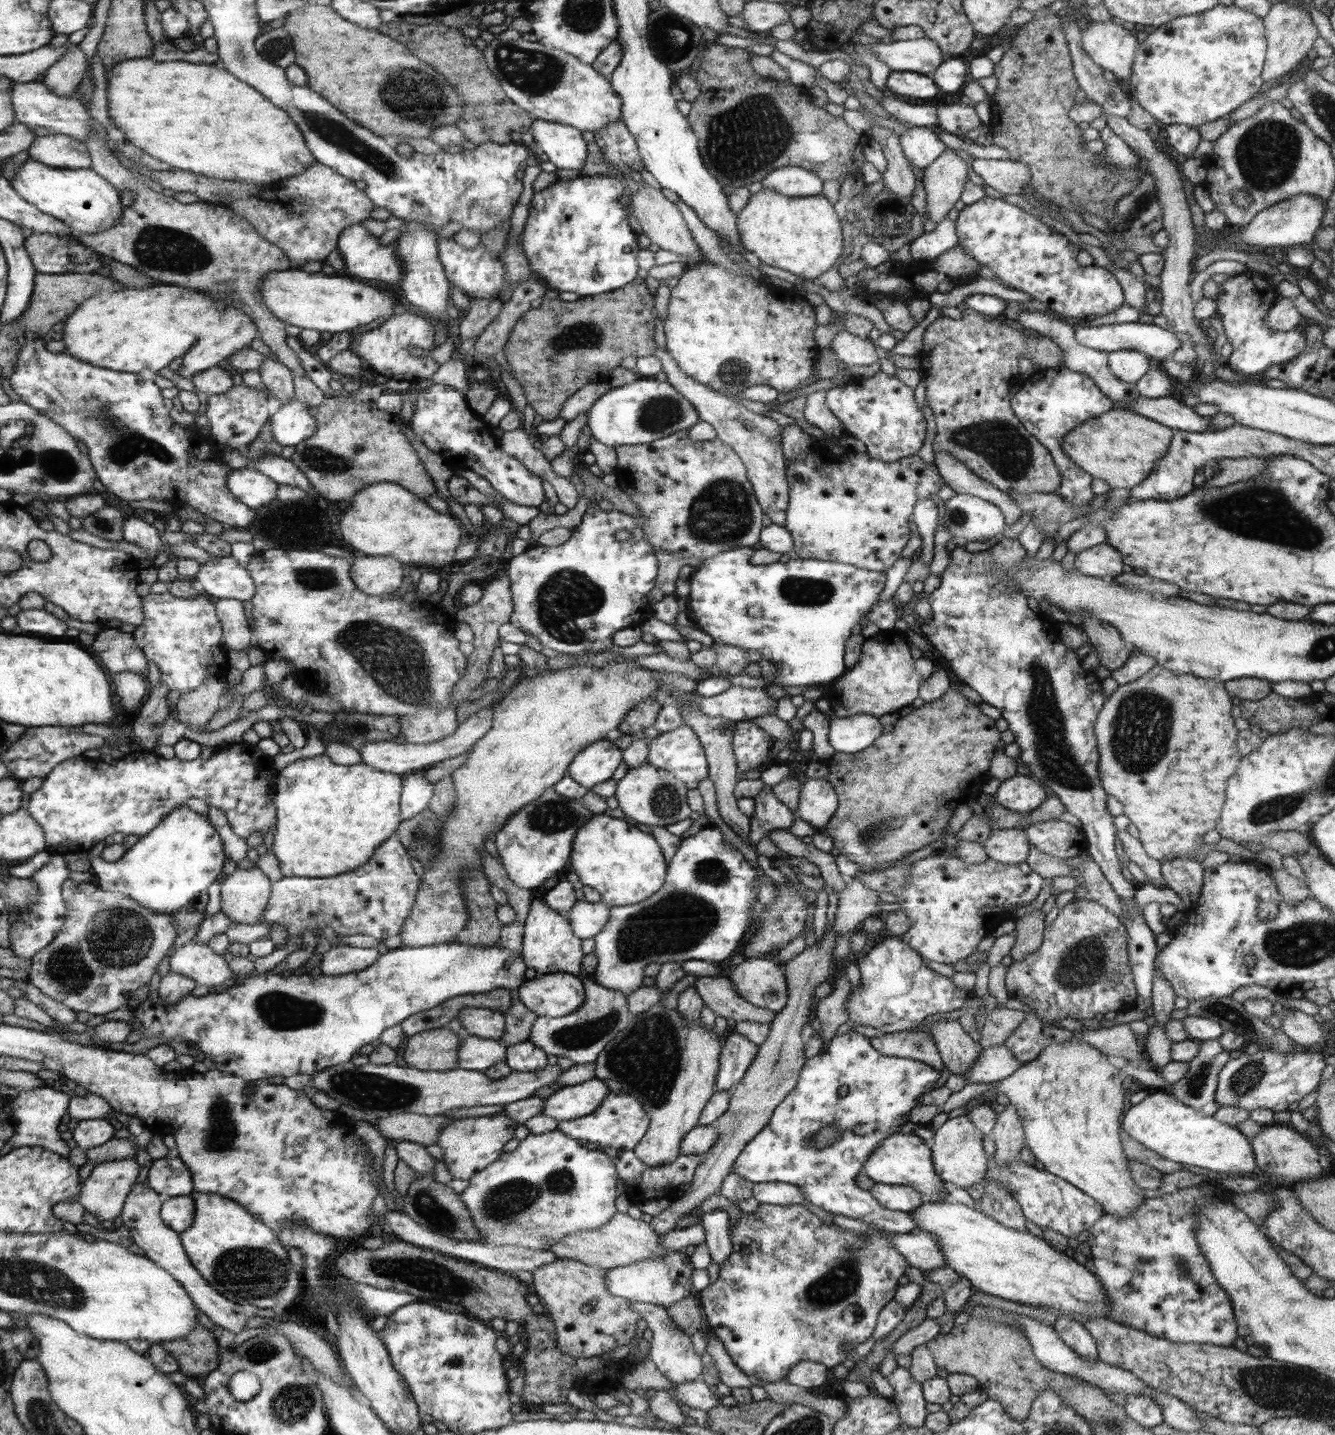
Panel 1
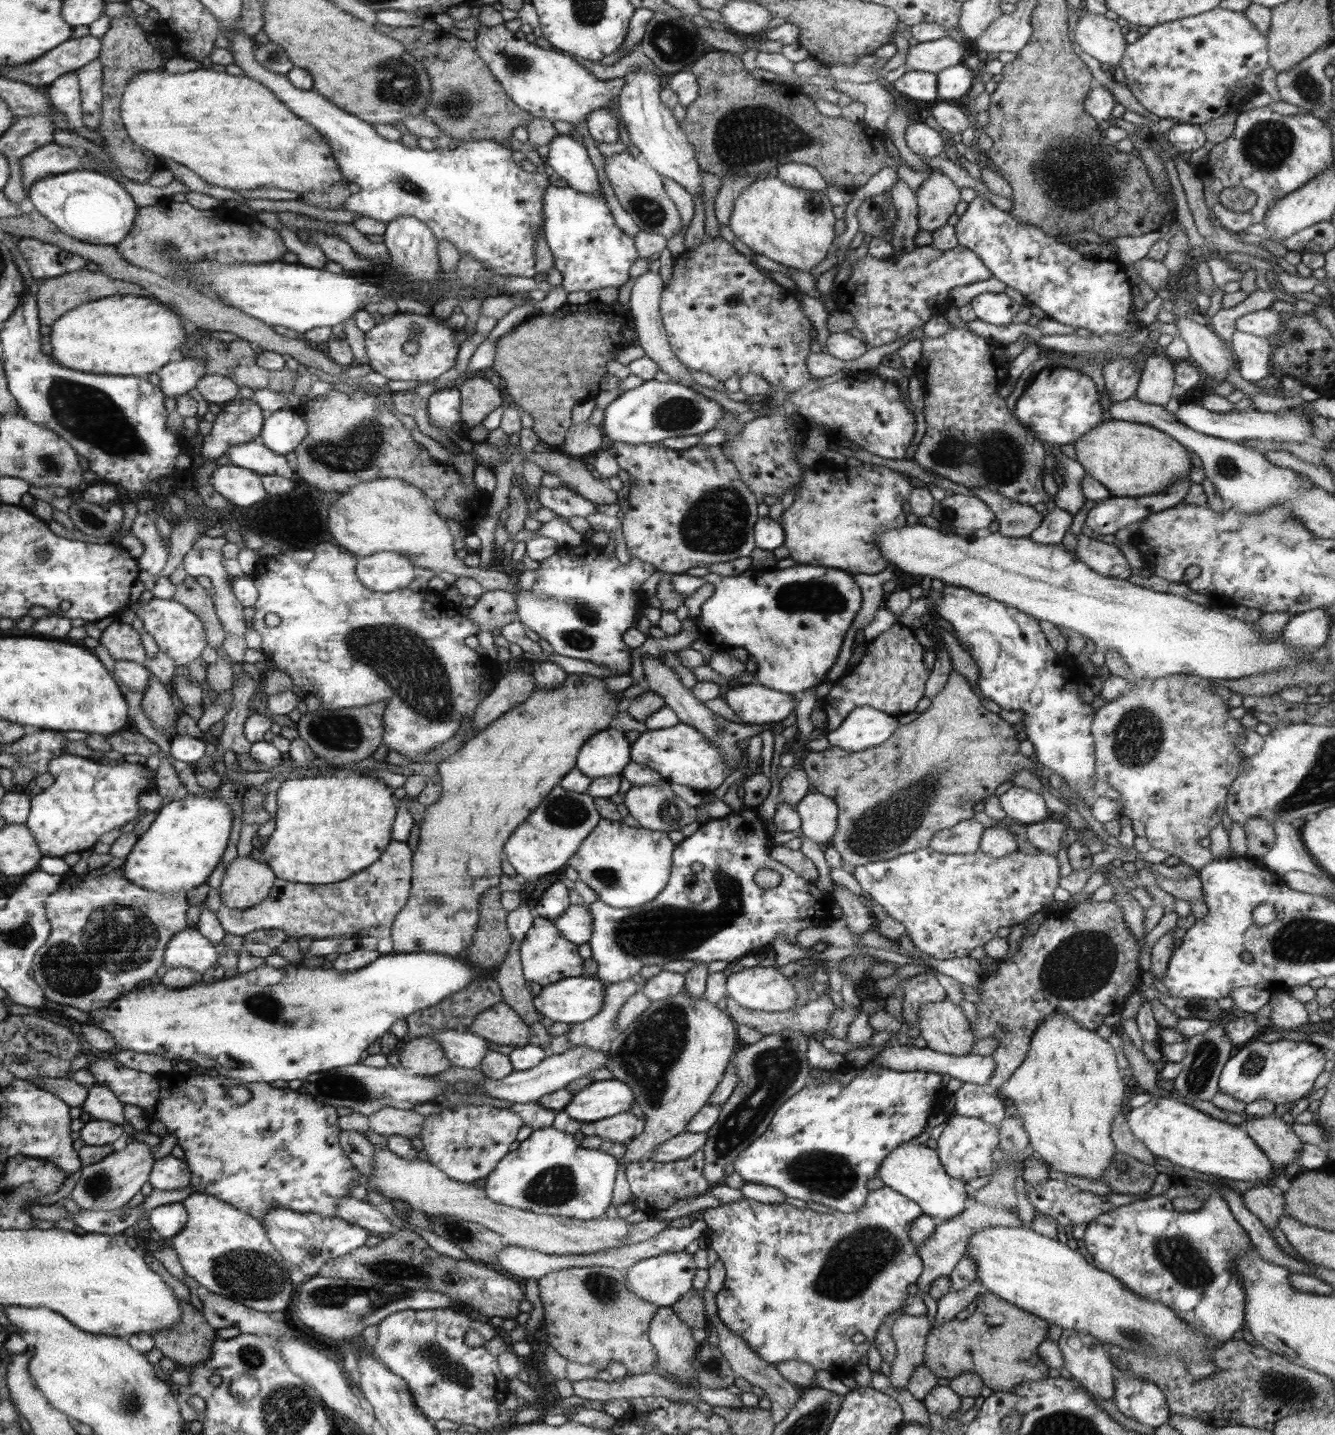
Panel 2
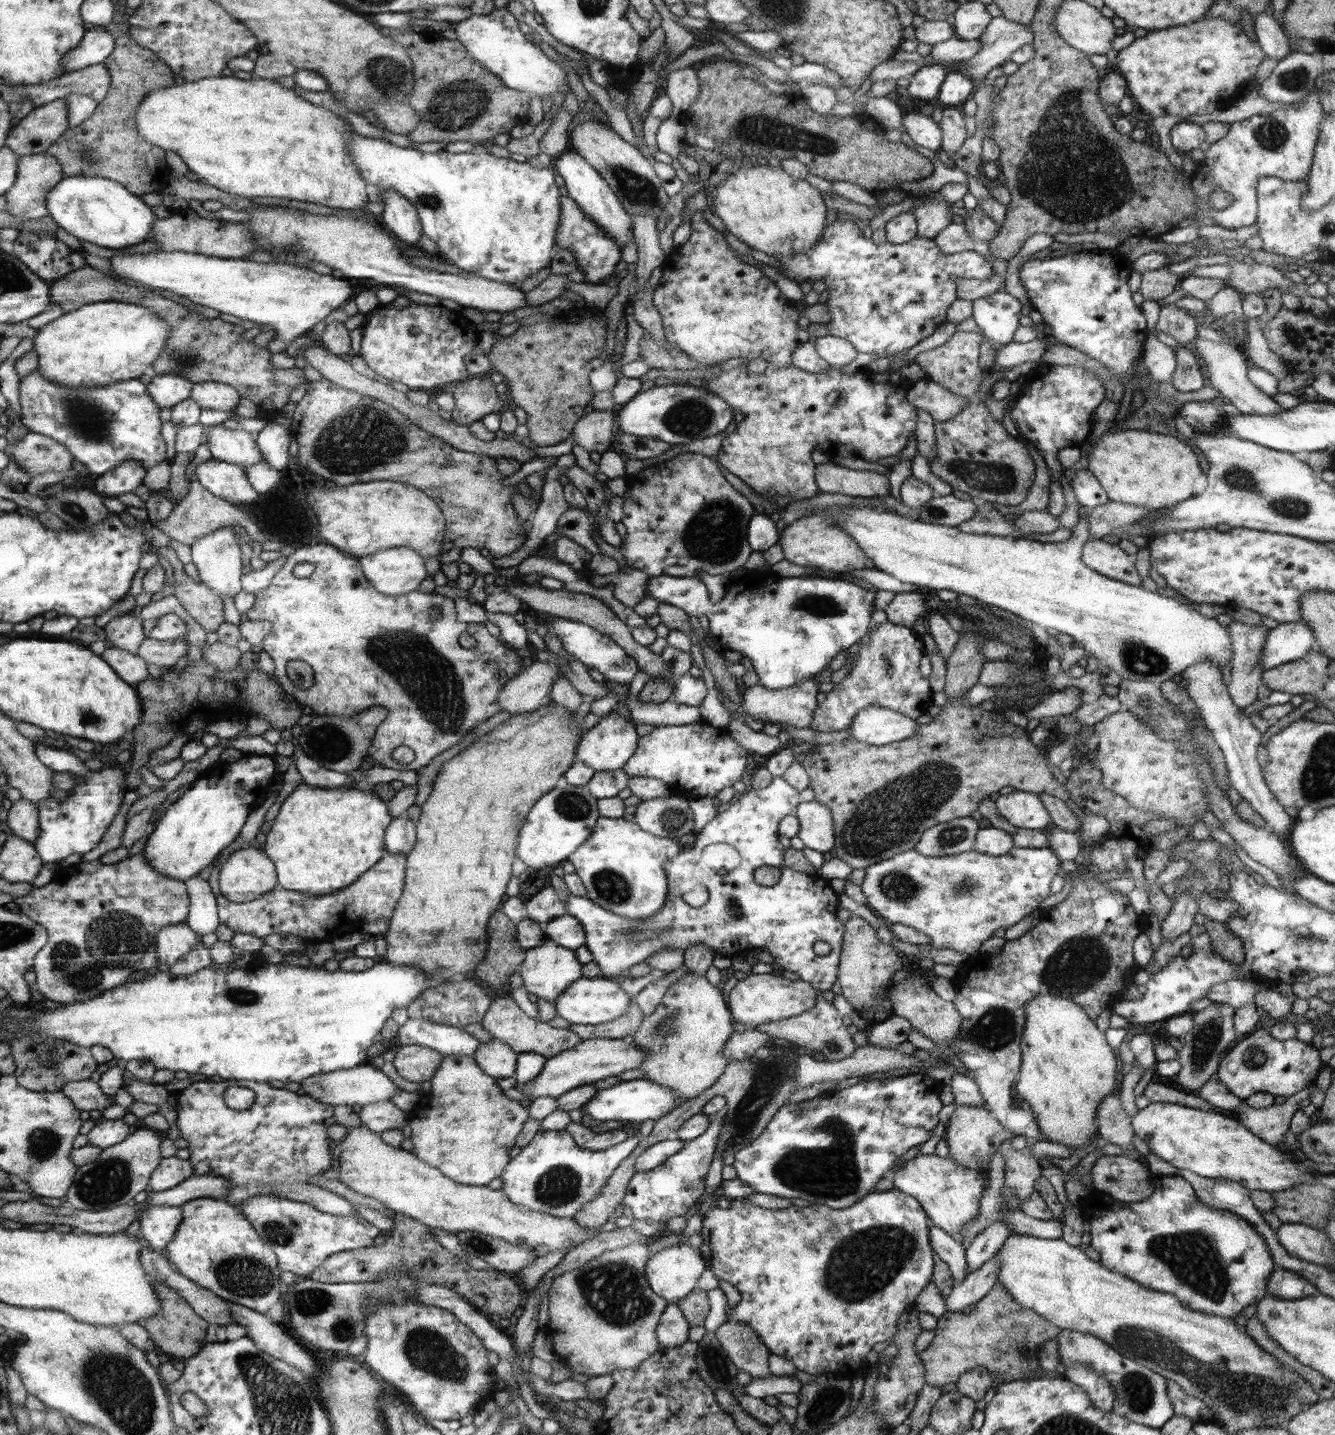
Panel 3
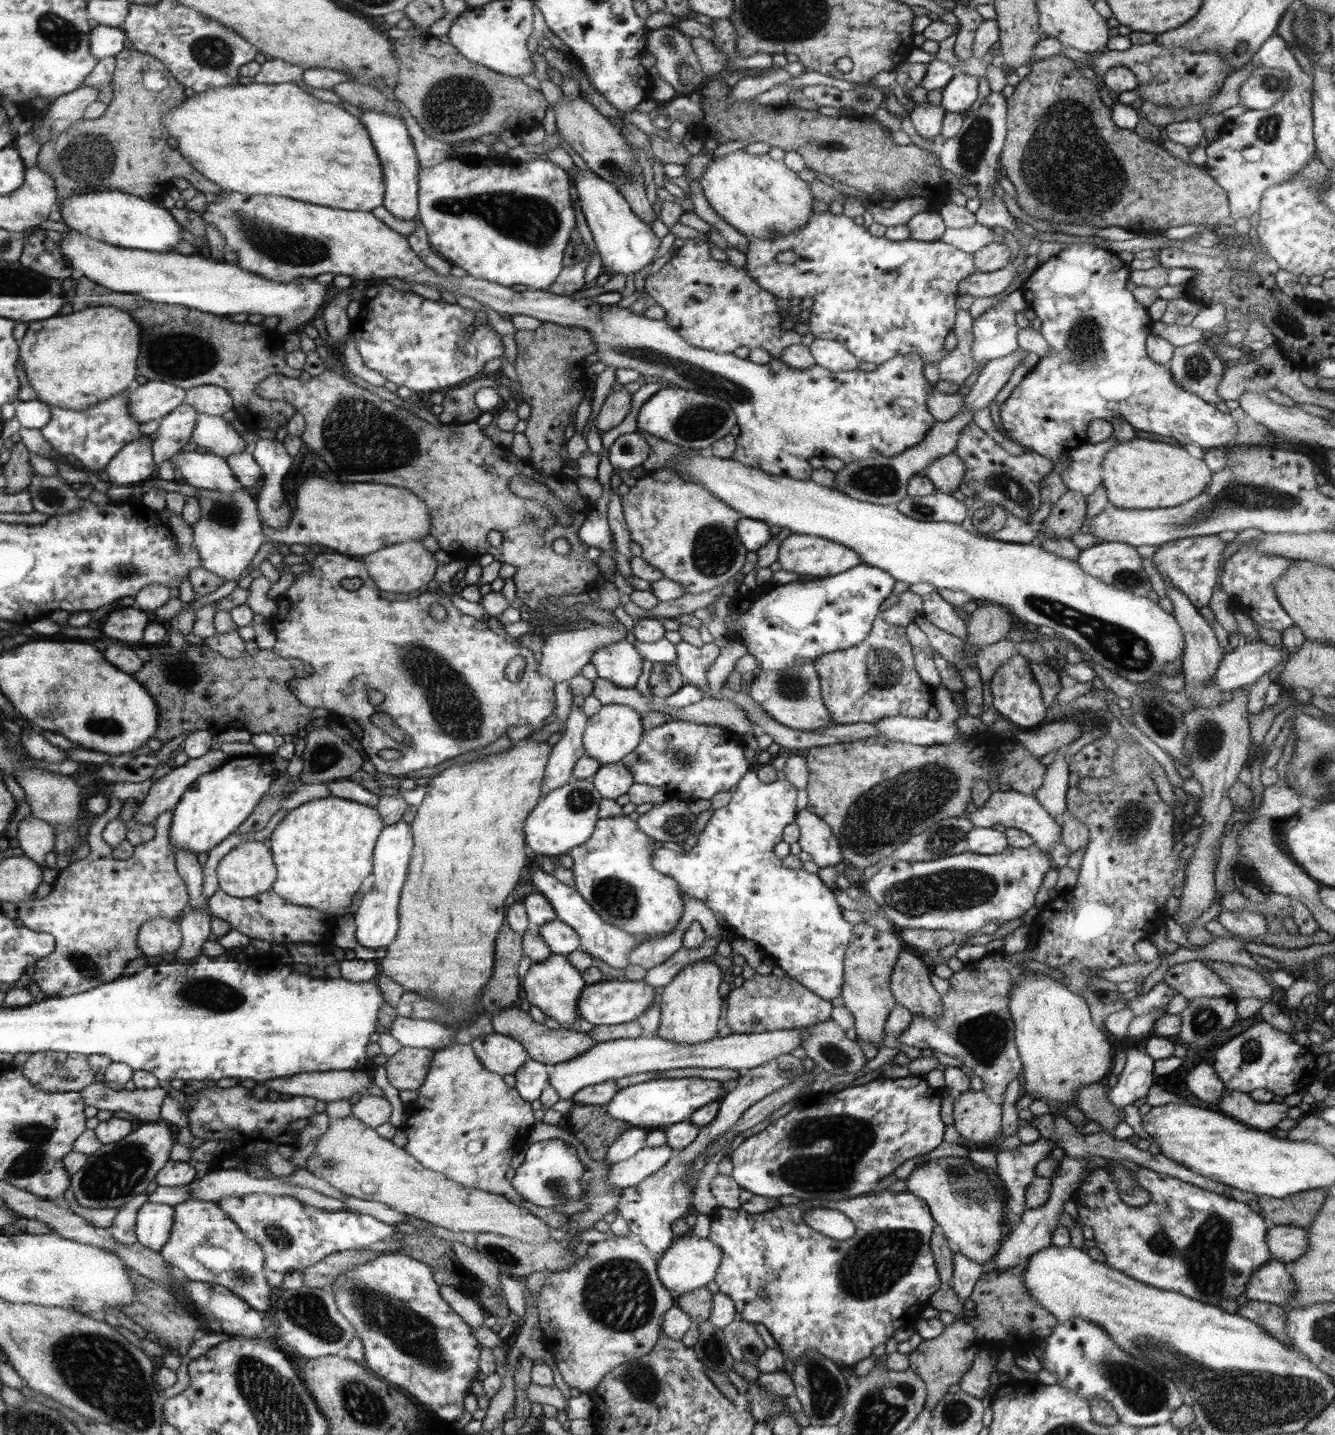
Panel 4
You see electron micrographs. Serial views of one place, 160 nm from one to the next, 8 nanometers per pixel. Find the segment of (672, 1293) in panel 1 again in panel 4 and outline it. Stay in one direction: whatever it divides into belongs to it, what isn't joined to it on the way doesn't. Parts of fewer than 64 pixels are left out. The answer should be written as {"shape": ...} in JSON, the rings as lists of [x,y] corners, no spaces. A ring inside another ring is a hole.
{"shape":[[[692,1234],[677,1237],[671,1248],[658,1260],[660,1282],[675,1296],[703,1288],[708,1282],[715,1280],[722,1256],[723,1250],[710,1238],[698,1238]]]}

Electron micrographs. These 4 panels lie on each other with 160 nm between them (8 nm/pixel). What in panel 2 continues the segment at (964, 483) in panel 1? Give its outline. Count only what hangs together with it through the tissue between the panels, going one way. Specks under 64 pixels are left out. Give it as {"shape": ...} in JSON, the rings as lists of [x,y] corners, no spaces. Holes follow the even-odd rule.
{"shape":[[[969,488],[974,497],[982,500],[994,512],[997,529],[1002,536],[1010,538],[1028,537],[1036,530],[1043,519],[1043,514],[1034,509],[1033,506],[1020,504],[1004,498],[996,491],[980,488]]]}

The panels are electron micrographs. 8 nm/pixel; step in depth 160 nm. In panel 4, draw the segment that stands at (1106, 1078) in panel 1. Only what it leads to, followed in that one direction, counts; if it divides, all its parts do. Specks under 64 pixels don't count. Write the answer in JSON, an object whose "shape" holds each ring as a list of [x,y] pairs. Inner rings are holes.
{"shape":[[[1045,974],[1022,975],[1016,985],[1012,985],[1009,996],[1009,1011],[1015,1022],[1015,1042],[1022,1063],[1024,1090],[1033,1098],[1044,1100],[1049,1113],[1058,1116],[1060,1107],[1075,1104],[1075,1094],[1081,1086],[1100,1082],[1114,1064],[1112,1045],[1105,1032],[1092,1020],[1089,1004],[1084,997],[1074,994],[1062,982]]]}

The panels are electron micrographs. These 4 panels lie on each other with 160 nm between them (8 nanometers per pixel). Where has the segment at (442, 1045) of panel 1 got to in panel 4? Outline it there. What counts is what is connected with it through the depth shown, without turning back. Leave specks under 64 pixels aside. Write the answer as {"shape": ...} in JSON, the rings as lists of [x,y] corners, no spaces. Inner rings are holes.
{"shape":[[[402,1047],[383,1064],[390,1084],[399,1091],[420,1088],[427,1078],[434,1055],[432,1049]]]}

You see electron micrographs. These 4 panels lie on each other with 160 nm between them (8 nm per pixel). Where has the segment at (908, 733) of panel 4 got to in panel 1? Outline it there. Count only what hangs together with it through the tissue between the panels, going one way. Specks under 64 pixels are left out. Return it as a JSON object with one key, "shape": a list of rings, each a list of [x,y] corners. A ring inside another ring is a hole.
{"shape":[[[833,710],[828,711],[830,746],[835,751],[846,754],[858,753],[876,744],[882,734],[880,717],[871,714],[841,717]]]}

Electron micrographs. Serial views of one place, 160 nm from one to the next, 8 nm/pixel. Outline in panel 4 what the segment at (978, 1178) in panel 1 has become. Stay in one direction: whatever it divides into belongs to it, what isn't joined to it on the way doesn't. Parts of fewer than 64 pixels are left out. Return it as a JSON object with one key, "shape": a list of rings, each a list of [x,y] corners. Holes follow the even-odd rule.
{"shape":[[[972,1088],[955,1097],[953,1125],[969,1145],[995,1142],[1002,1135],[1003,1108],[981,1090]]]}

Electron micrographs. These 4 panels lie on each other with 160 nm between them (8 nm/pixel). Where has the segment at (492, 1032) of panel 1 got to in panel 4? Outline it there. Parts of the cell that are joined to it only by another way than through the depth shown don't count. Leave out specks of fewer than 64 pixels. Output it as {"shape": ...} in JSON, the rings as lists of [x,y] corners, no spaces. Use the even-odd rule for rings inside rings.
{"shape":[[[518,1006],[508,1007],[495,1015],[491,1015],[491,1025],[496,1033],[506,1035],[523,1044],[530,1059],[540,1061],[545,1065],[554,1066],[555,1064],[571,1061],[598,1044],[588,1033],[566,1029],[563,1026],[552,1029],[545,1024],[536,1022],[529,1012],[523,1011]]]}

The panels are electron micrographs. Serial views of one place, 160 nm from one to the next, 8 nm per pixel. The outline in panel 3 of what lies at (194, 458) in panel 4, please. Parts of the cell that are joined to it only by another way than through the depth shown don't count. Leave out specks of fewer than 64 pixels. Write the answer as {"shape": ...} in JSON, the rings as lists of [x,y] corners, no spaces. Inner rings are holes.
{"shape":[[[210,459],[195,468],[196,484],[204,486],[217,498],[231,504],[248,504],[258,500],[259,492],[248,482],[243,467]]]}

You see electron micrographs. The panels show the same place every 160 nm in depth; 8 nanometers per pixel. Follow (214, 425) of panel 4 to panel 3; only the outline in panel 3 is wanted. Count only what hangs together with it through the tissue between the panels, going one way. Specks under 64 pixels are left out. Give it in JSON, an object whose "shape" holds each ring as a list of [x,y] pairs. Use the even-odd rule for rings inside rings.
{"shape":[[[204,426],[204,445],[210,450],[212,459],[220,462],[228,462],[243,467],[260,465],[262,463],[263,454],[260,454],[259,446],[256,446],[254,434],[245,432],[243,428],[237,430],[229,430],[222,428],[222,426]]]}

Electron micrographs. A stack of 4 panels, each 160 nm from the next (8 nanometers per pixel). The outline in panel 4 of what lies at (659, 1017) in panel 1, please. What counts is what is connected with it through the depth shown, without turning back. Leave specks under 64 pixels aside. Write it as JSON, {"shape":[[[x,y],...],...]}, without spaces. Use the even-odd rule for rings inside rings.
{"shape":[[[700,960],[680,971],[658,994],[661,1021],[657,1031],[660,1038],[680,1045],[700,1045],[716,1038],[724,1004],[722,996],[718,994],[720,984],[722,970],[710,962]]]}

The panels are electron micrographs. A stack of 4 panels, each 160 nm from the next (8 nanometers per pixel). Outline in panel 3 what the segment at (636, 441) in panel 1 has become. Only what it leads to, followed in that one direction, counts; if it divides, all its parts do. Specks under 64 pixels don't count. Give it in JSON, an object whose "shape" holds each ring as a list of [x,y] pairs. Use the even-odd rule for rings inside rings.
{"shape":[[[693,384],[654,385],[641,390],[617,411],[619,434],[633,435],[674,444],[690,444],[690,441],[704,440],[723,433],[734,419],[735,411],[720,395]]]}

